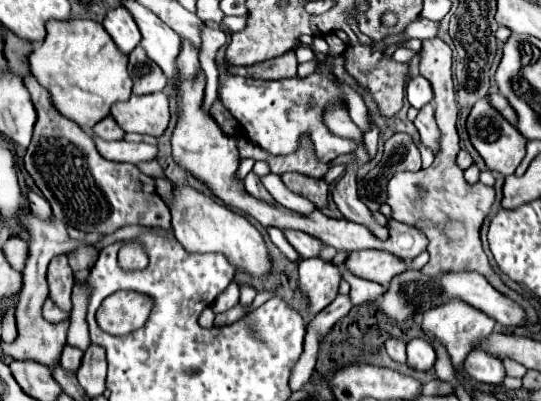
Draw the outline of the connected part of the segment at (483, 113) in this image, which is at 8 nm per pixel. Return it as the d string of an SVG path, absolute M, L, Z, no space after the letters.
M487 97L477 101L477 105L471 109L467 117L467 133L471 137L471 145L477 149L477 153L483 157L485 165L491 171L499 171L501 175L513 175L517 165L525 157L525 137L487 103Z

